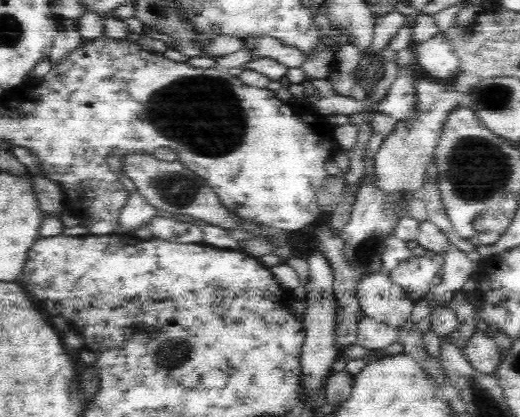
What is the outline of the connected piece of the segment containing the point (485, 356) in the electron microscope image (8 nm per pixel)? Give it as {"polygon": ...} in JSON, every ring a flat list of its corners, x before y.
{"polygon":[[476,331,463,348,464,358,480,373,496,374,504,353,496,346,494,335]]}

